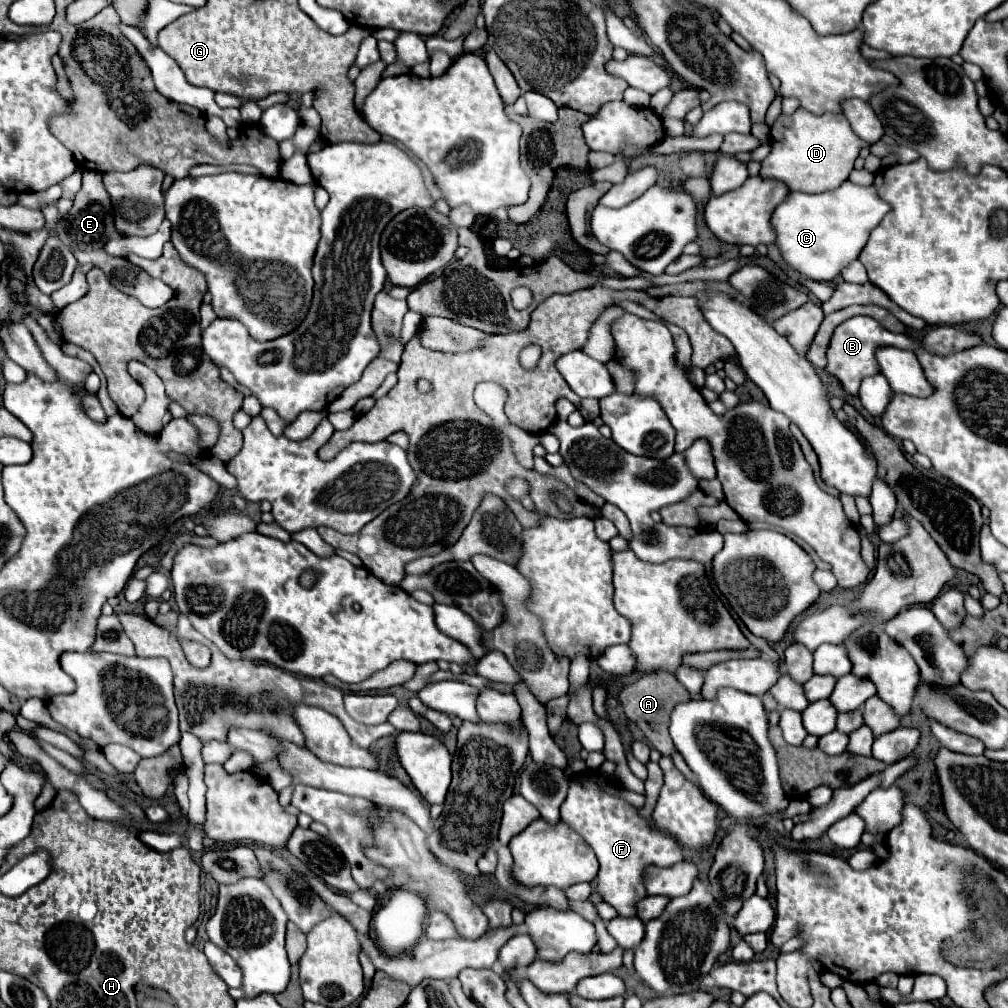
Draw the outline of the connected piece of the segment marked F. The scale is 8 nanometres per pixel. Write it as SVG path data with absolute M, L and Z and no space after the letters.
M583 772L571 780L569 794L561 804L561 820L575 828L595 850L601 866L597 874L599 894L605 902L617 908L619 916L637 916L637 902L647 896L643 870L649 864L669 868L683 862L681 846L675 842L673 836L653 828L639 816L637 808L629 806L625 800L599 790L591 772Z

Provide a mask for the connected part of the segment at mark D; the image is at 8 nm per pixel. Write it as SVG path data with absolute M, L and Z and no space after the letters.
M797 108L791 116L779 116L771 126L771 154L761 162L761 176L777 178L789 186L789 190L801 190L819 194L843 184L863 148L863 140L849 128L849 120L843 114L811 114Z

